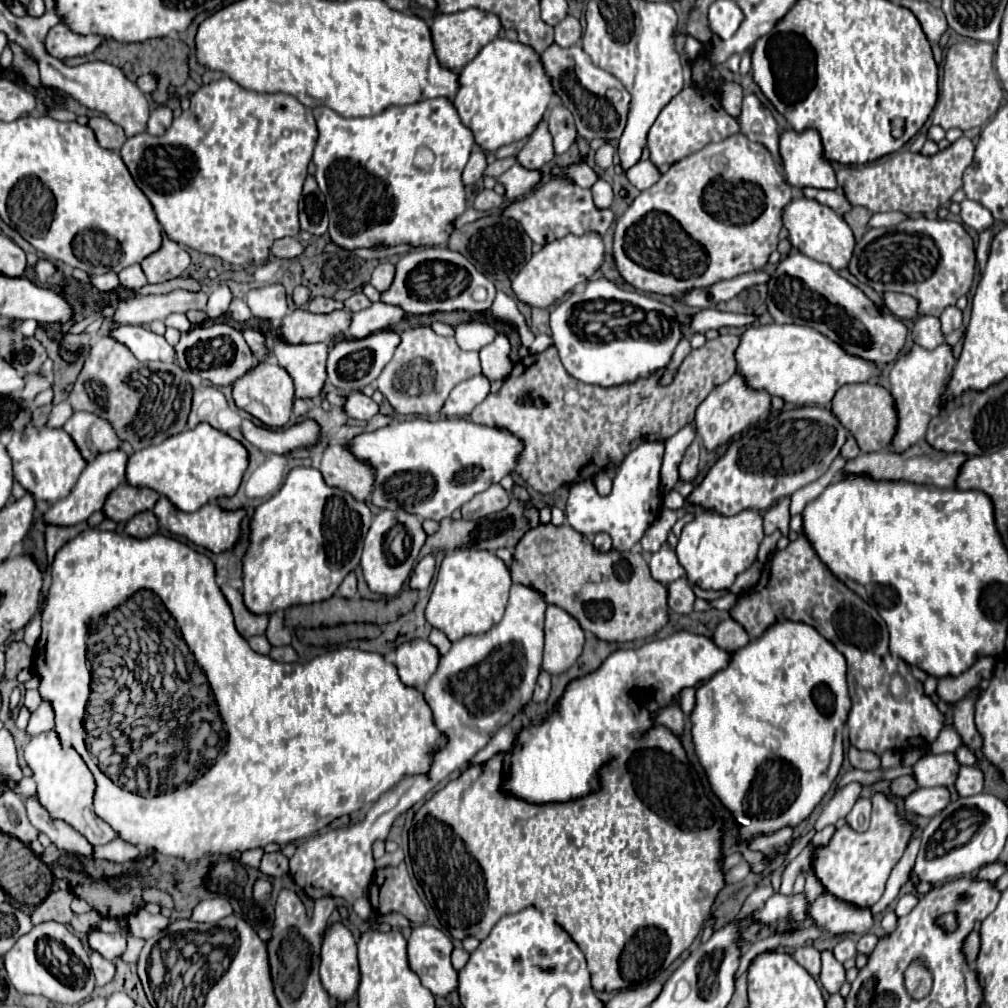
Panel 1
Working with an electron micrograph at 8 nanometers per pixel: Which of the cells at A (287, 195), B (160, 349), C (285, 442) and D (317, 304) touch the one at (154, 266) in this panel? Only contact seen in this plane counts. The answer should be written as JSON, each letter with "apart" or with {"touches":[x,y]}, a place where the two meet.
{"A":{"touches":[175,241]},"B":"apart","C":"apart","D":"apart"}

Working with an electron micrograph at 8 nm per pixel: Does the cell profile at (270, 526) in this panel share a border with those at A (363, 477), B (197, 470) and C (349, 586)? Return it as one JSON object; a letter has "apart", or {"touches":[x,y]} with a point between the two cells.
{"A":{"touches":[339,487]},"B":"apart","C":{"touches":[343,579]}}

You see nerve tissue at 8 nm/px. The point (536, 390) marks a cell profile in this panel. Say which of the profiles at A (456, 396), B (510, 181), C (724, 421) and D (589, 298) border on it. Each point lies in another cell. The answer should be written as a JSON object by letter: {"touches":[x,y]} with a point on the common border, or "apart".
{"A":{"touches":[478,404]},"B":"apart","C":{"touches":[709,393]},"D":{"touches":[596,384]}}

